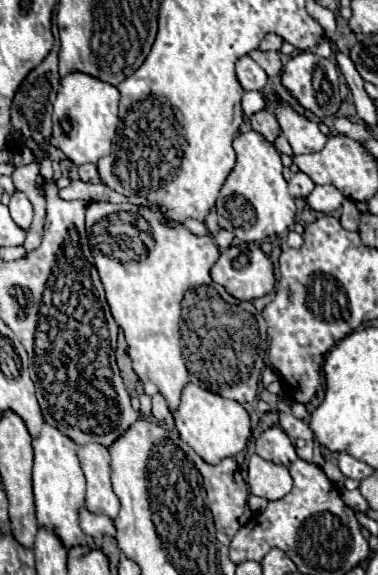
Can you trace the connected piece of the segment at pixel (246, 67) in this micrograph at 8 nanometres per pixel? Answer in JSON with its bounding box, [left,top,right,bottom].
[236,55,268,91]

